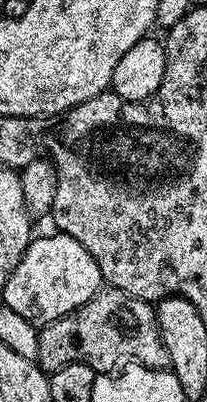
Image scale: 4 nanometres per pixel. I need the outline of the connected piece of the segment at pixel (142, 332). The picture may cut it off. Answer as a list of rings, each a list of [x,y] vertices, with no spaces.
[[[103,287],[76,311],[38,329],[37,362],[47,374],[77,361],[95,367],[137,362],[149,369],[169,369],[168,351],[160,339],[155,306],[119,289]]]

